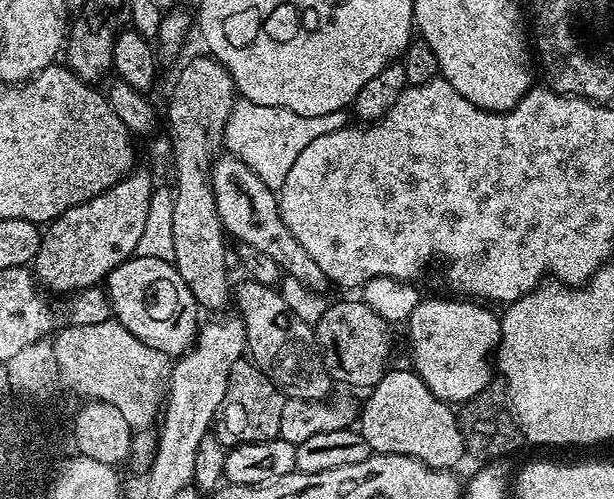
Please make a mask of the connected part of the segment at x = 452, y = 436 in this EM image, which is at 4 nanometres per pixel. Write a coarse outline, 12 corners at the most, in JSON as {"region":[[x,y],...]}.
{"region":[[387,369],[360,406],[375,454],[434,470],[466,454],[459,415],[413,369]]}

